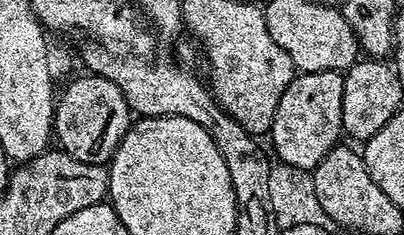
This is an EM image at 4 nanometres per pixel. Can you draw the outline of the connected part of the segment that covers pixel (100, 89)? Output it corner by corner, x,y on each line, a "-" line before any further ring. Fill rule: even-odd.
83,75
70,81
55,101
54,136
59,147
79,162
107,165
129,130
129,121
120,117
120,112
128,112
128,103
114,82
101,76

